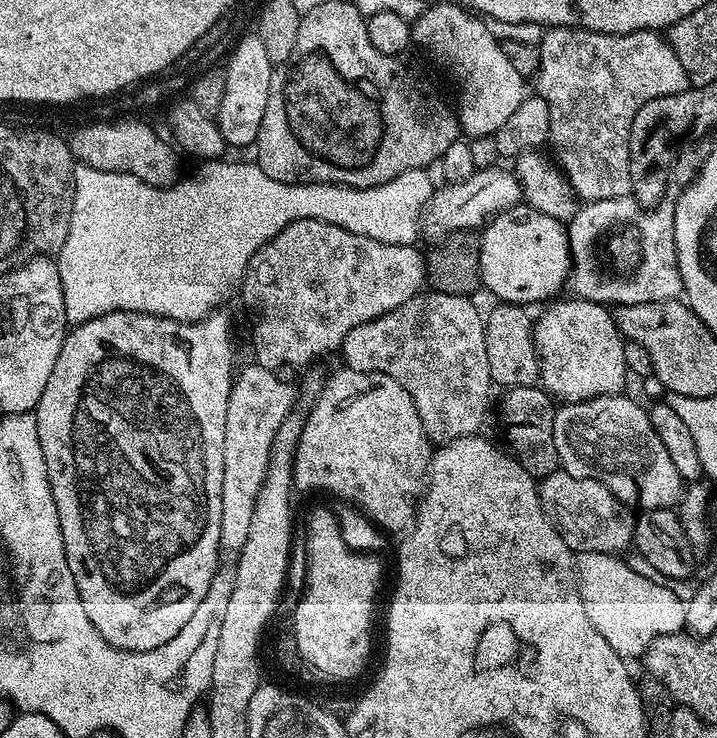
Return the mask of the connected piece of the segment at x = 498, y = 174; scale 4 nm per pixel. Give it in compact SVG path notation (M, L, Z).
M500 166L481 168L468 180L460 184L445 183L443 187L433 191L430 207L422 216L427 231L429 228L437 238L472 228L483 229L492 217L506 208L517 207L522 200L519 181L511 171L503 172Z

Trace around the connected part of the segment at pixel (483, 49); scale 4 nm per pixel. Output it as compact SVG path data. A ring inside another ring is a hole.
M456 4L425 7L423 14L412 24L412 35L417 45L432 48L434 55L448 60L452 67L460 83L458 119L461 129L472 138L490 136L499 130L506 118L510 118L510 114L514 114L514 110L518 110L518 106L522 106L526 77L515 70L514 63L504 53L503 43L496 39L487 23L479 15Z

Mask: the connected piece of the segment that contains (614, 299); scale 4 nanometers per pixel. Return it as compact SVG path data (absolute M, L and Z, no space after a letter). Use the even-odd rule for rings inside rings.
M665 196L651 209L640 205L635 208L620 208L609 224L609 229L612 230L622 228L610 240L610 250L614 253L614 264L619 269L619 274L614 270L596 270L594 259L584 259L573 283L575 289L583 291L582 299L605 306L628 306L679 297L683 284L676 266L671 230L677 214L678 208L672 196ZM659 284L661 288L656 288Z

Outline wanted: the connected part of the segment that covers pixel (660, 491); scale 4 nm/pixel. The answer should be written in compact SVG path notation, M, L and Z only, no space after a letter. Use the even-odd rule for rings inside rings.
M624 395L599 396L593 400L573 403L568 436L577 454L589 460L604 475L601 476L602 482L617 501L625 505L637 504L640 508L668 508L682 496L678 466L674 466L670 450L666 450L650 412L648 416L642 405L635 404ZM598 420L604 420L606 426L598 426Z

